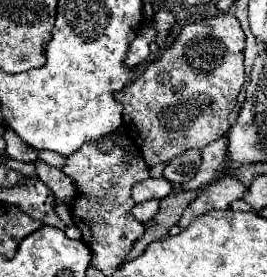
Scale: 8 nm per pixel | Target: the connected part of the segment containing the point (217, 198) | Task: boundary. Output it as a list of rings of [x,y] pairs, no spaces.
[[[224,177],[222,181],[214,181],[212,185],[208,185],[184,211],[184,215],[180,217],[178,225],[180,229],[186,229],[196,217],[208,213],[208,211],[216,211],[216,209],[228,209],[232,201],[240,199],[242,193],[246,191],[246,187],[238,181],[234,181],[232,177]]]

